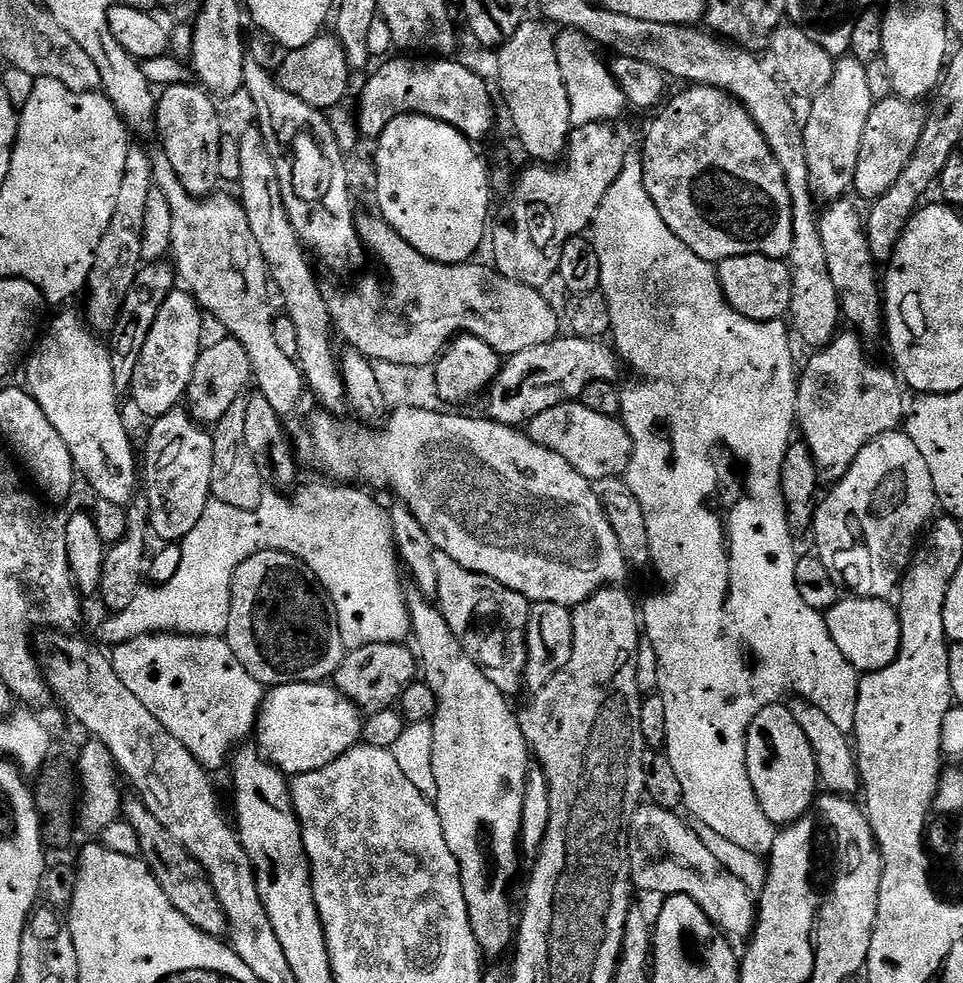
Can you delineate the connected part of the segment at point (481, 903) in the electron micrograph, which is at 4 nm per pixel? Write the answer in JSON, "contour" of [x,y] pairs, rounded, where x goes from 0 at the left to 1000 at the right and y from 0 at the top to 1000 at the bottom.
{"contour":[[[428,600],[422,606],[424,612],[424,629],[426,632],[426,647],[430,654],[430,663],[434,668],[434,680],[438,685],[438,690],[447,698],[447,702],[451,702],[451,710],[453,711],[453,727],[449,729],[447,736],[451,743],[451,791],[455,791],[455,808],[452,812],[453,827],[459,836],[459,848],[463,848],[463,861],[467,861],[467,869],[471,869],[471,873],[476,877],[476,885],[480,893],[480,905],[484,909],[484,922],[486,923],[486,933],[490,939],[492,946],[492,954],[496,958],[499,969],[504,974],[519,973],[523,967],[531,965],[534,960],[534,953],[538,948],[538,936],[533,930],[532,933],[532,911],[528,906],[532,903],[532,898],[536,895],[536,886],[540,883],[540,871],[542,872],[542,830],[544,828],[544,813],[546,812],[546,802],[548,800],[548,786],[550,784],[550,762],[548,753],[544,750],[544,742],[542,740],[541,729],[532,725],[529,709],[524,708],[521,702],[517,702],[517,698],[513,698],[513,694],[509,694],[509,690],[505,690],[503,683],[491,673],[484,665],[484,661],[480,657],[480,653],[476,653],[476,649],[471,645],[471,641],[467,641],[467,637],[463,633],[463,629],[458,625],[456,617],[450,611],[443,610],[433,600]]]}

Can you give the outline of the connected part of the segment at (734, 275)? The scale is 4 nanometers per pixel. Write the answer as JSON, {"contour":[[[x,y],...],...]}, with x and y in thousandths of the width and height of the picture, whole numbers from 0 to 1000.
{"contour":[[[775,258],[747,266],[742,270],[754,307],[776,326],[808,326],[819,320],[822,312],[822,274],[814,264],[805,264],[791,258]]]}

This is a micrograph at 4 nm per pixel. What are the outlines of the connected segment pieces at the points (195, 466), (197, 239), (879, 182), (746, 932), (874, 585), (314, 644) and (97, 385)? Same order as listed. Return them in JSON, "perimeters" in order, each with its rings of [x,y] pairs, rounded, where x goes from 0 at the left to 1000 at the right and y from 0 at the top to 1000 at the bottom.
{"perimeters":[[[[194,417],[173,419],[171,423],[163,423],[157,428],[158,436],[154,439],[154,449],[147,456],[147,501],[154,511],[154,535],[157,544],[163,545],[166,551],[189,551],[201,535],[206,535],[206,527],[210,527],[210,519],[214,519],[216,510],[221,508],[220,483],[222,482],[222,450],[220,439],[211,431],[207,431]]],[[[169,157],[158,159],[158,186],[161,191],[168,193],[168,198],[177,209],[177,240],[179,242],[178,263],[186,288],[198,297],[209,314],[217,322],[220,321],[234,334],[236,341],[242,346],[251,348],[255,352],[255,360],[260,360],[260,372],[265,394],[289,417],[293,425],[300,425],[312,415],[312,410],[318,403],[318,388],[316,379],[312,377],[310,369],[304,363],[298,362],[289,352],[287,343],[288,318],[282,317],[282,309],[278,306],[280,297],[280,282],[278,272],[272,262],[272,254],[268,254],[268,245],[260,234],[260,222],[255,222],[255,214],[249,209],[244,198],[228,199],[221,197],[214,200],[198,199],[185,185],[185,177],[181,177],[181,169],[177,169],[177,161]]],[[[929,96],[923,102],[909,103],[895,137],[894,157],[891,158],[885,187],[888,197],[900,205],[909,205],[913,199],[920,197],[920,193],[924,193],[924,189],[928,189],[928,185],[933,185],[945,161],[949,161],[949,153],[963,123],[964,115],[958,105],[936,102]]],[[[676,816],[666,817],[656,833],[656,842],[652,845],[652,876],[656,886],[656,898],[669,907],[678,907],[684,914],[693,914],[700,909],[712,909],[729,922],[729,926],[739,935],[739,939],[749,949],[757,953],[780,953],[787,935],[787,916],[783,907],[776,903],[749,877],[734,865],[732,858],[722,848],[713,833],[705,834],[701,825],[685,822]]],[[[939,437],[921,439],[919,444],[913,444],[904,448],[891,462],[891,466],[887,466],[883,478],[879,478],[879,482],[873,488],[868,489],[859,499],[860,506],[858,506],[857,509],[855,506],[855,508],[848,512],[847,526],[843,532],[841,542],[842,548],[847,548],[846,565],[856,573],[858,580],[862,580],[862,584],[867,586],[869,591],[871,591],[880,601],[881,598],[885,601],[882,603],[884,603],[886,607],[899,610],[922,610],[923,607],[925,607],[925,602],[929,603],[931,599],[934,599],[935,591],[939,589],[939,584],[943,581],[949,569],[949,563],[953,556],[953,550],[956,548],[957,542],[969,532],[970,526],[973,524],[973,522],[971,523],[972,519],[974,521],[970,490],[967,488],[966,477],[962,474],[962,469],[957,466],[956,459],[953,458],[952,454],[950,454],[949,450],[946,449]]],[[[285,560],[264,564],[243,580],[235,650],[247,673],[251,673],[251,678],[255,678],[255,682],[260,682],[260,686],[275,698],[340,693],[348,689],[359,666],[349,617],[340,600],[308,566]]],[[[66,317],[54,326],[50,339],[36,351],[37,359],[29,366],[29,391],[27,397],[44,413],[44,421],[52,425],[52,433],[60,437],[64,450],[69,450],[75,467],[75,475],[87,483],[87,488],[101,502],[103,508],[119,513],[134,514],[143,505],[143,460],[137,457],[137,448],[133,445],[133,435],[129,432],[129,423],[125,420],[123,400],[115,380],[115,357],[103,341],[91,332],[86,320],[79,317]]]]}

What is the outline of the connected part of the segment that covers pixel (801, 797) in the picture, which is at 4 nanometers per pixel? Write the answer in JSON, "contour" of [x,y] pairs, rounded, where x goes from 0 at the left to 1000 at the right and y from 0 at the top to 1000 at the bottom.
{"contour":[[[817,715],[795,718],[795,722],[783,730],[777,741],[775,779],[779,800],[783,800],[783,808],[802,838],[817,840],[840,829],[849,809],[845,763],[837,747],[833,747],[833,739],[825,734],[825,726]]]}

